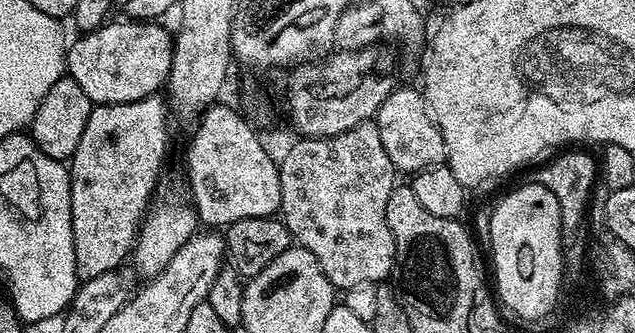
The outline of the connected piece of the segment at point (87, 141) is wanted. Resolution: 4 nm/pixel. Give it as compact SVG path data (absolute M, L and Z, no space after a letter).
M159 94L146 96L144 100L137 102L97 104L92 107L89 122L85 122L85 134L81 134L81 142L77 142L77 150L69 161L73 250L80 281L114 272L124 263L126 256L128 259L132 255L135 237L152 207L151 195L154 194L155 183L163 172L167 147L171 144L171 136L167 133L167 112L169 116L168 105Z

